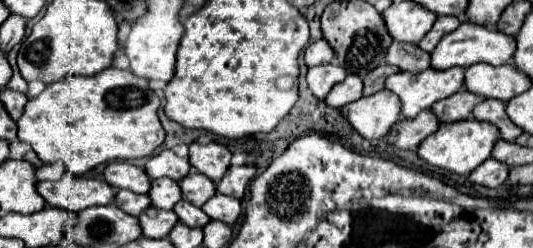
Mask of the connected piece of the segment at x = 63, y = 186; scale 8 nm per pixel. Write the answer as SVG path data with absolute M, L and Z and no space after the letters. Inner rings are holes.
M65 172L57 182L37 182L37 192L53 208L79 212L97 204L113 202L113 188L105 180L73 176Z

